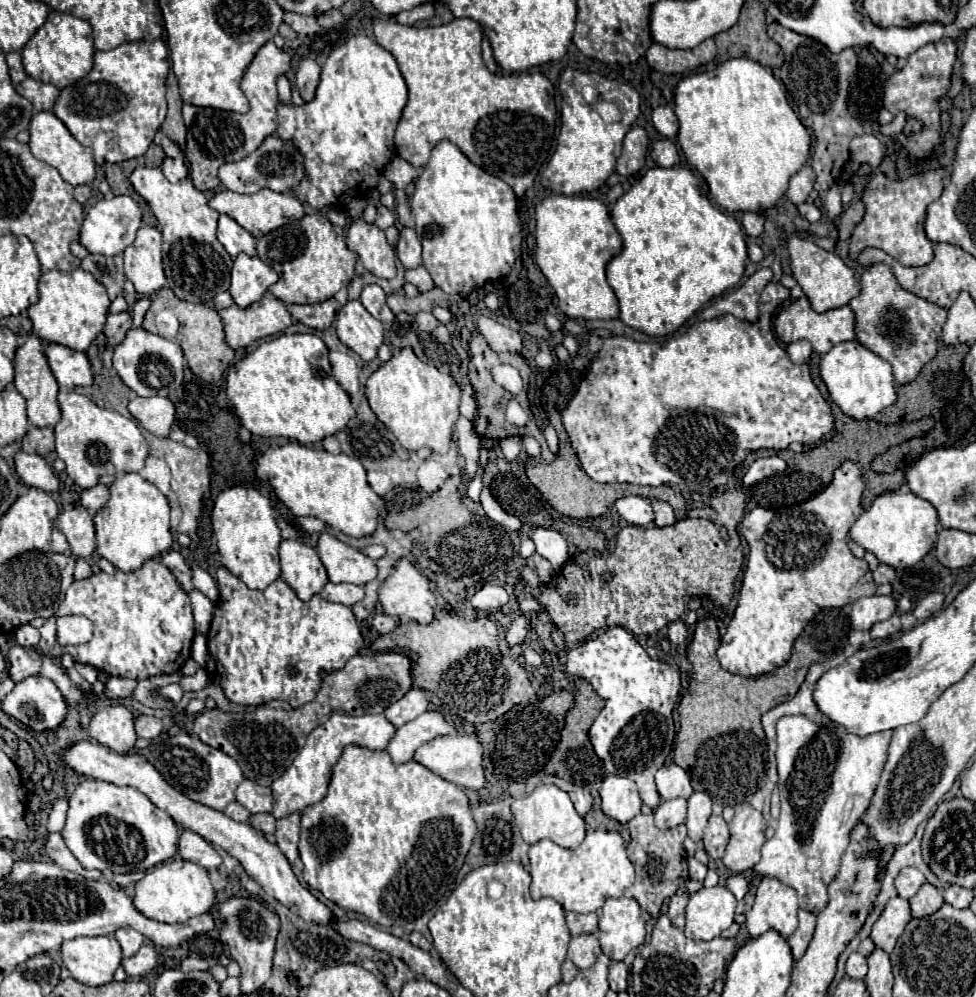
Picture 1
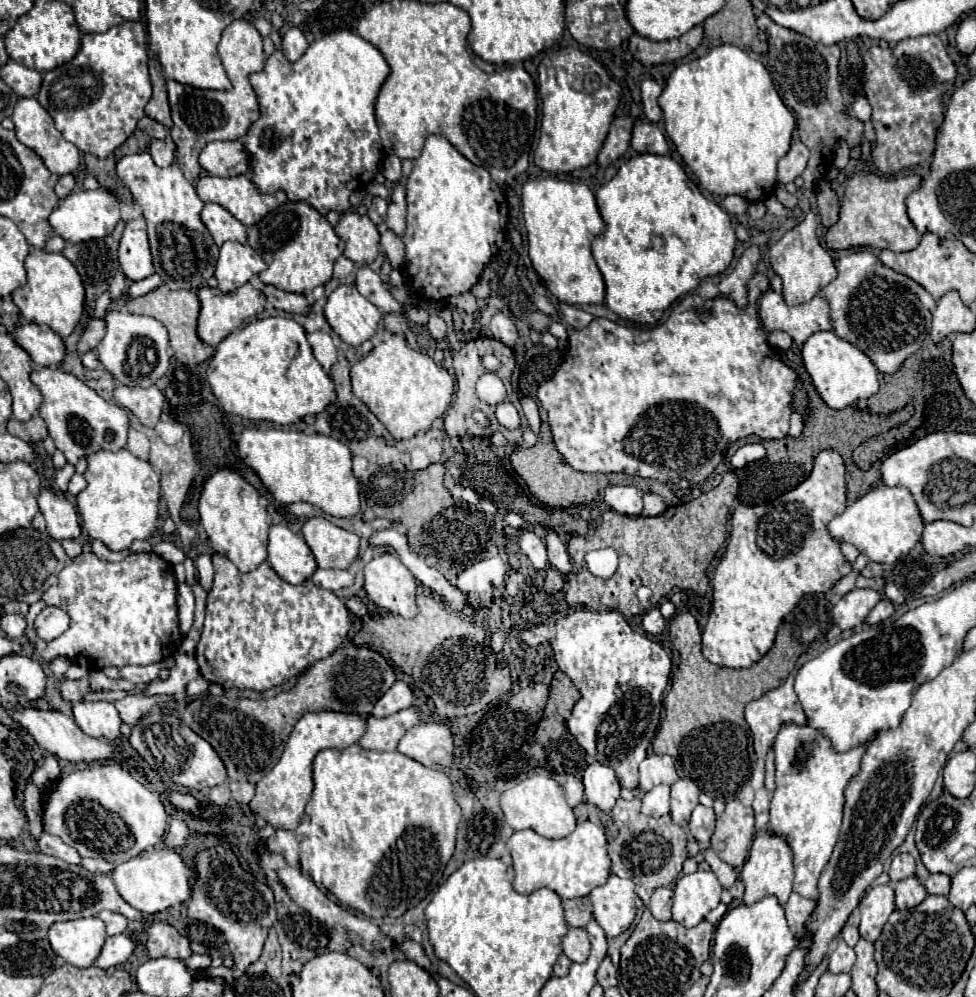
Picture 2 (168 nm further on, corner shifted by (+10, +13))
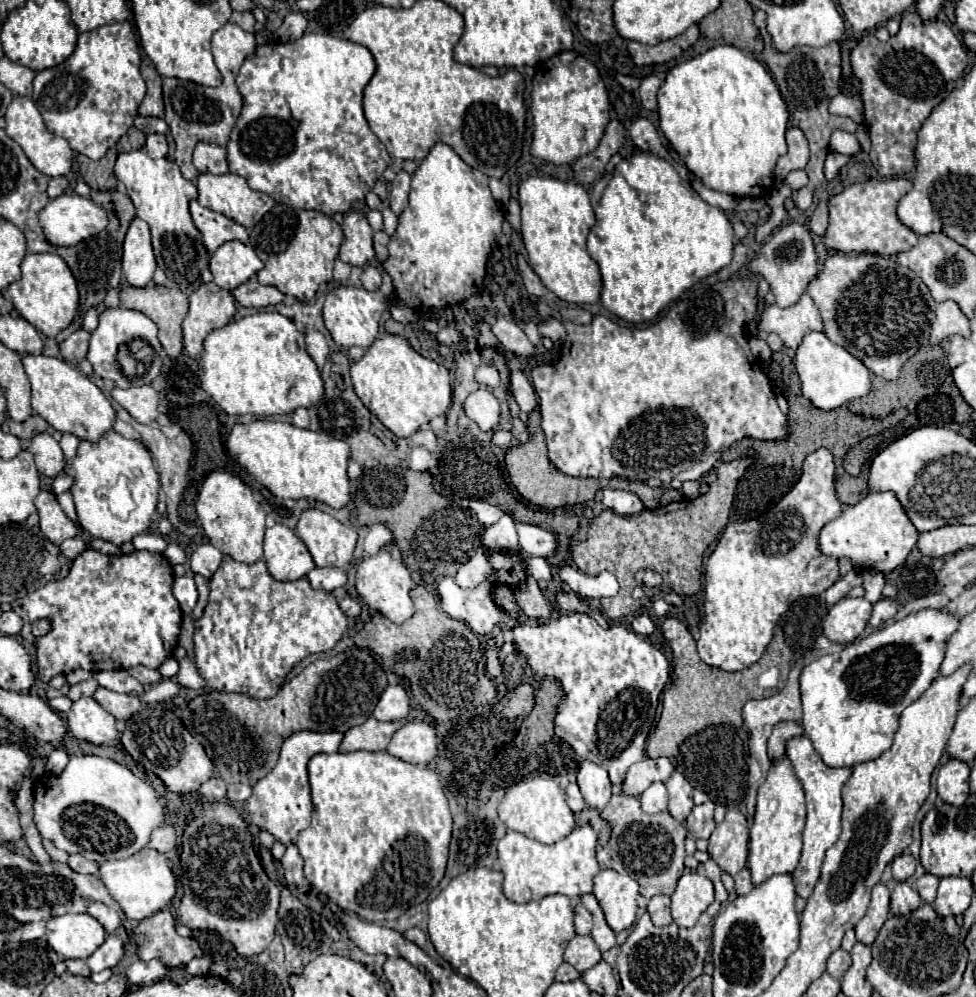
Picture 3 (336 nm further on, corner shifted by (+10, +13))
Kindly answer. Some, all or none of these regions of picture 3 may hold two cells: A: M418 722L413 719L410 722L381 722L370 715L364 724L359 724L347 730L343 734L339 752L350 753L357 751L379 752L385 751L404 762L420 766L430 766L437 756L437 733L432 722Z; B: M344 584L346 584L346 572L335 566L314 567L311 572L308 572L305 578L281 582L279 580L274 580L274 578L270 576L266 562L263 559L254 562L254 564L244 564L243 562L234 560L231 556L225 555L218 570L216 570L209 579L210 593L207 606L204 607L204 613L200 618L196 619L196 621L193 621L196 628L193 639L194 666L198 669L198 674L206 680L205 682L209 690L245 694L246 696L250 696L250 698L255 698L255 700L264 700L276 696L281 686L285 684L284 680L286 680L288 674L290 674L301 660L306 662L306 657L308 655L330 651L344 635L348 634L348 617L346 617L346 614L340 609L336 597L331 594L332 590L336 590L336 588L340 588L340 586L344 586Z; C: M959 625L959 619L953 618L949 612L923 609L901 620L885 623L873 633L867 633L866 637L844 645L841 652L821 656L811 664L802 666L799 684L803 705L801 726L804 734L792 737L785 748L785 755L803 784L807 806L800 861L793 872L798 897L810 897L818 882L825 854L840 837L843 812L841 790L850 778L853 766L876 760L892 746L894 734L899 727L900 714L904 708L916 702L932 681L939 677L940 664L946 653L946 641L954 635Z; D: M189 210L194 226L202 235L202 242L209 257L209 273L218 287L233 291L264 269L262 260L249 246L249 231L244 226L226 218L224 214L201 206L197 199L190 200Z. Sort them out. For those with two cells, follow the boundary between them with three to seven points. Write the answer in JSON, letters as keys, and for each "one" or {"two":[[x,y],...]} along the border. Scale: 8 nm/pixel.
{"A":{"two":[[402,722],[389,739],[385,751]]},"B":{"two":[[307,577],[309,583],[315,589],[323,589],[330,593]]},"C":{"two":[[803,734],[827,765],[830,767],[849,766],[852,768]]},"D":{"two":[[248,245],[239,239],[225,241],[209,257]]}}

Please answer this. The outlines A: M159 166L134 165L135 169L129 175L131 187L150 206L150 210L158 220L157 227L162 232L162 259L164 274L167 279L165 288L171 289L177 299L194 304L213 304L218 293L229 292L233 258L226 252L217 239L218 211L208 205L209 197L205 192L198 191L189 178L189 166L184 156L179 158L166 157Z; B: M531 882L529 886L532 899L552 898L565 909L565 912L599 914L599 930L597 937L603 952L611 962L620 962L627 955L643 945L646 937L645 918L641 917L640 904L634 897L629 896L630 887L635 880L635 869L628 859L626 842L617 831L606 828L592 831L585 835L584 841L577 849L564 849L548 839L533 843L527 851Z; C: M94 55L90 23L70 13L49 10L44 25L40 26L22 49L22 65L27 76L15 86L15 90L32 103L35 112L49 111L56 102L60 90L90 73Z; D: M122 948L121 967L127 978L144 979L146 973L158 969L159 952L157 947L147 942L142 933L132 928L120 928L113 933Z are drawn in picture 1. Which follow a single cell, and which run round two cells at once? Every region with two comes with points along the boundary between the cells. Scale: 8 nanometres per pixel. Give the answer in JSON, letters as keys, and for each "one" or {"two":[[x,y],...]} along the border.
{"A":{"two":[[160,167],[160,170],[171,182],[183,179],[186,176],[188,177]]},"B":{"two":[[627,895],[609,897],[600,907],[598,913]]},"C":{"two":[[26,76],[49,82],[59,90]]},"D":{"two":[[147,942],[130,956],[123,957]]}}

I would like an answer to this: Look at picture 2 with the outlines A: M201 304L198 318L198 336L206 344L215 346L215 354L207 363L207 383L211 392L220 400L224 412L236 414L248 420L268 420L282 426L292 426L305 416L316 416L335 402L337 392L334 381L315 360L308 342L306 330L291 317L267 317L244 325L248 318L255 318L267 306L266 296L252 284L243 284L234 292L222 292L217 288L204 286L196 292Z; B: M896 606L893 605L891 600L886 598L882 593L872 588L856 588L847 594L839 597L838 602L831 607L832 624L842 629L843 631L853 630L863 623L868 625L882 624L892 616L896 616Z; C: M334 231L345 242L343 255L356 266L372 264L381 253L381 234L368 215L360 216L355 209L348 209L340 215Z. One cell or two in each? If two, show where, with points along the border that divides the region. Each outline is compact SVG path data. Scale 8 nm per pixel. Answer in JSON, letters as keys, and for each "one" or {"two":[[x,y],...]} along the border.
{"A":{"two":[[243,325],[225,335],[214,345]]},"B":{"two":[[883,595],[871,608],[864,619],[865,622]]},"C":"one"}

